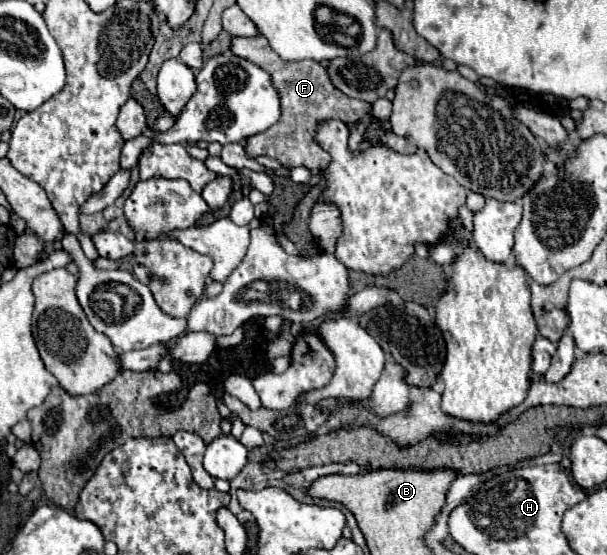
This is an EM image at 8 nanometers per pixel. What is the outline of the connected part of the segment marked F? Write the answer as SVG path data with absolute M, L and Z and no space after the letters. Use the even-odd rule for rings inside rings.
M262 35L256 37L234 37L230 51L236 57L248 59L254 65L266 69L270 73L270 81L276 87L280 95L280 109L282 115L278 123L274 123L270 129L248 137L246 153L248 157L268 155L284 163L286 167L308 167L308 169L320 169L324 171L330 163L330 155L316 145L314 141L314 129L318 121L322 119L340 119L344 123L354 123L362 119L368 113L370 103L346 97L342 91L338 91L330 79L326 69L318 61L282 61L268 45L268 41Z

